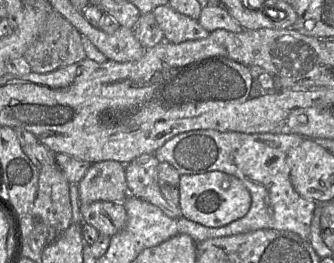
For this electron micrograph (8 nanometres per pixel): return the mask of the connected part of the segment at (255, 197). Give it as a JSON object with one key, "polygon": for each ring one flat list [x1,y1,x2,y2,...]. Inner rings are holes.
{"polygon":[[193,130,193,131,189,131,189,132,185,132,182,134,176,135,173,138,171,138,170,140,168,140,166,143,164,143,159,149,157,149,154,152,154,156,158,159,158,161,160,163,162,163,162,162,169,163,181,175,196,175,196,174,202,174,202,173,206,173,206,172,210,172,210,171,220,171,220,172,232,175,232,176,236,177,237,179,239,179,244,184,244,186,248,189,248,191,250,192,250,195,251,195,251,207,250,207,248,213,244,217,242,217,236,221,233,221,226,226,217,227,217,228,206,227,199,223,187,220,184,217,180,217,180,218,175,219,176,225,178,226,180,233,186,233,186,235,189,235,196,243,200,243,200,242,203,242,203,241,205,241,207,239,211,239,211,238,239,235,239,234,249,233,249,232,253,232,253,231,260,230,260,229,273,229,273,230,278,230,278,231,289,231,289,232,293,232,293,233,299,235,302,239,309,240,310,231,311,231,311,222,312,222,313,213,317,206,317,203,312,200,307,200,307,199,301,197,297,193,297,191,294,189,294,187,291,183,290,168,287,164,287,155,288,155,288,152,290,151,290,149,299,145,304,139,309,139,309,138,304,138,304,137,302,137,300,135,296,135,296,134,270,134,270,133,246,134,246,133,238,133,238,132,225,132,224,133,224,132,219,132,219,131,215,131,215,130]]}

